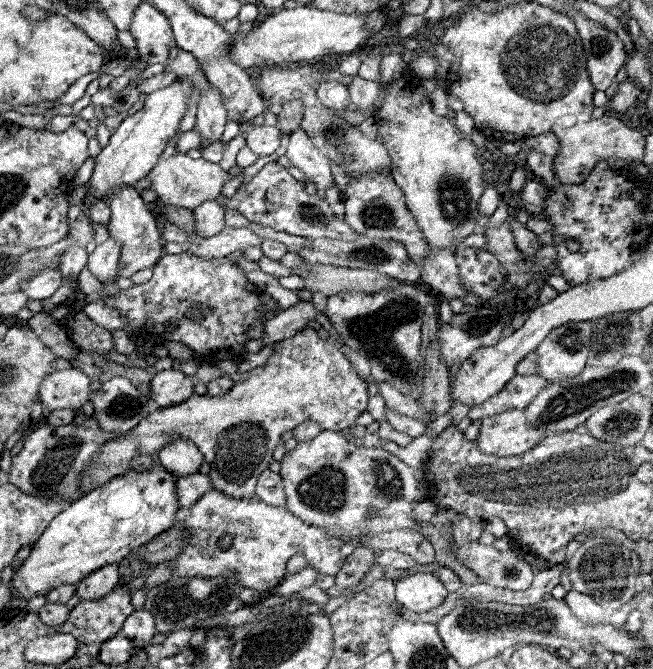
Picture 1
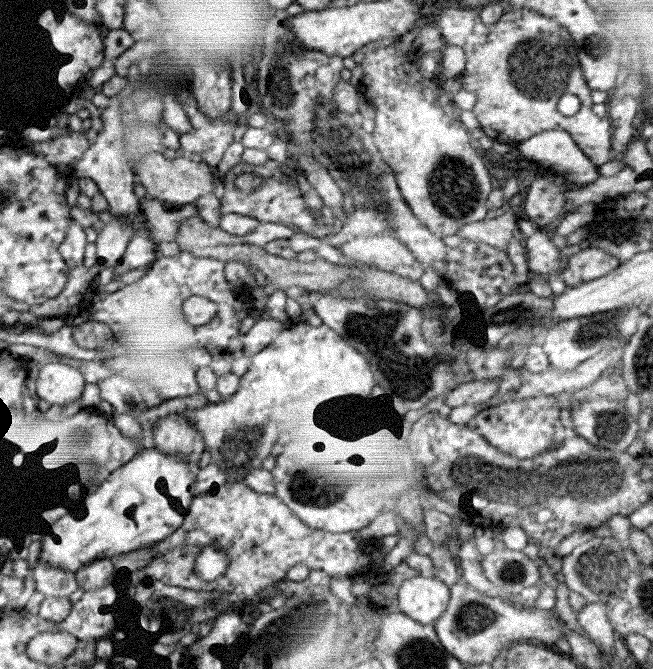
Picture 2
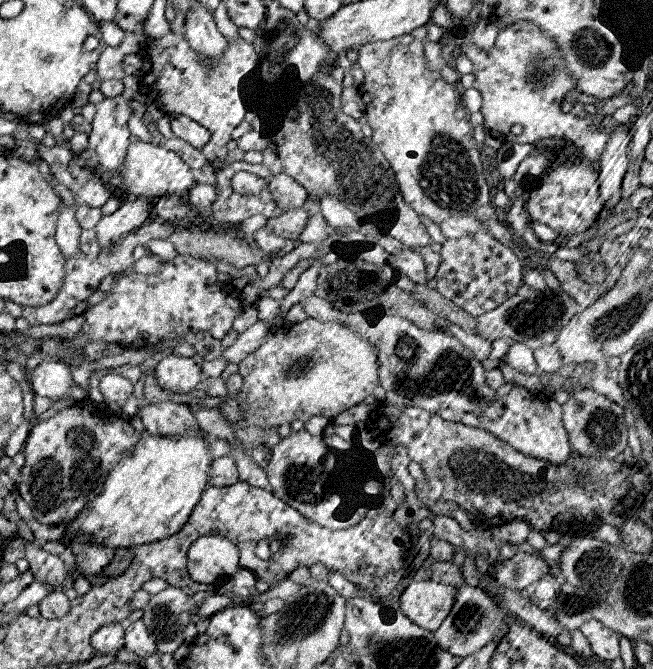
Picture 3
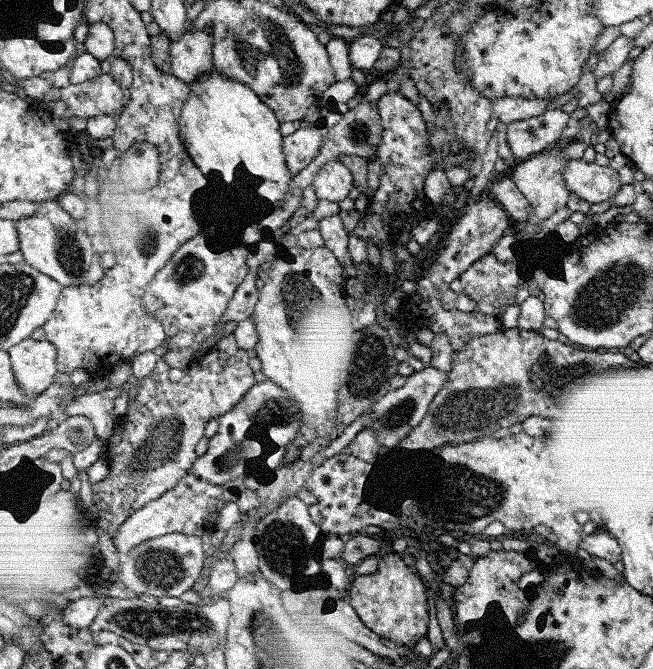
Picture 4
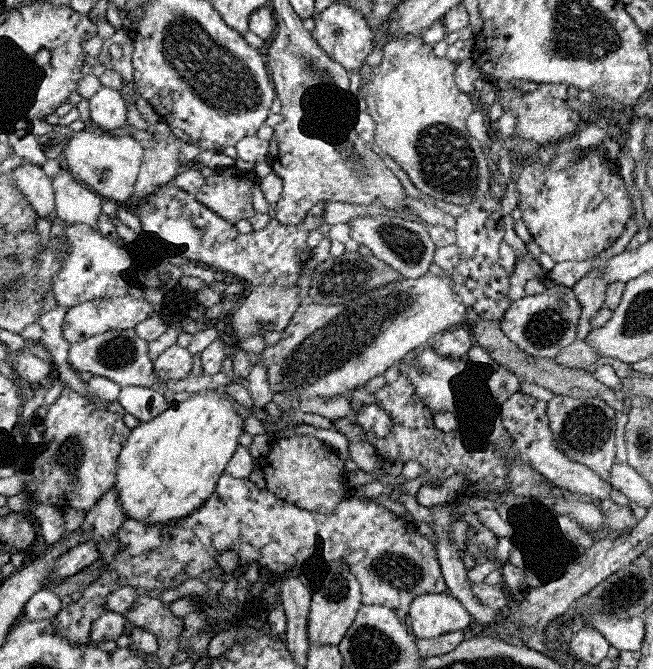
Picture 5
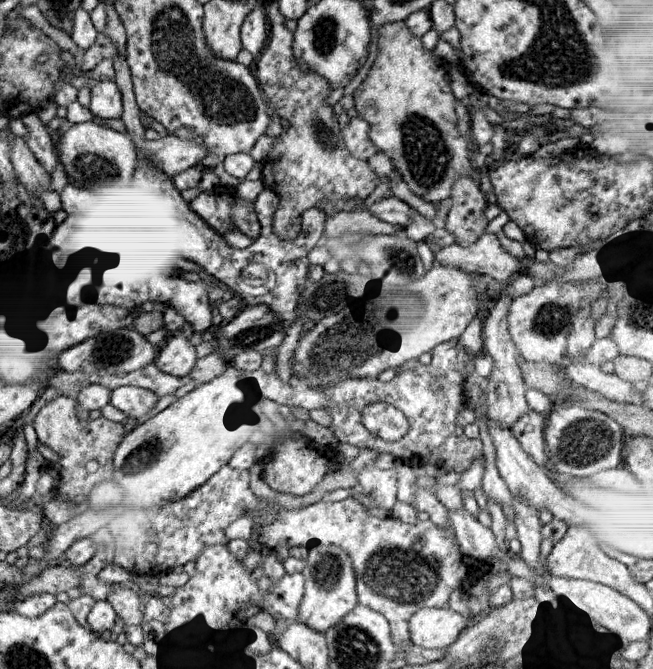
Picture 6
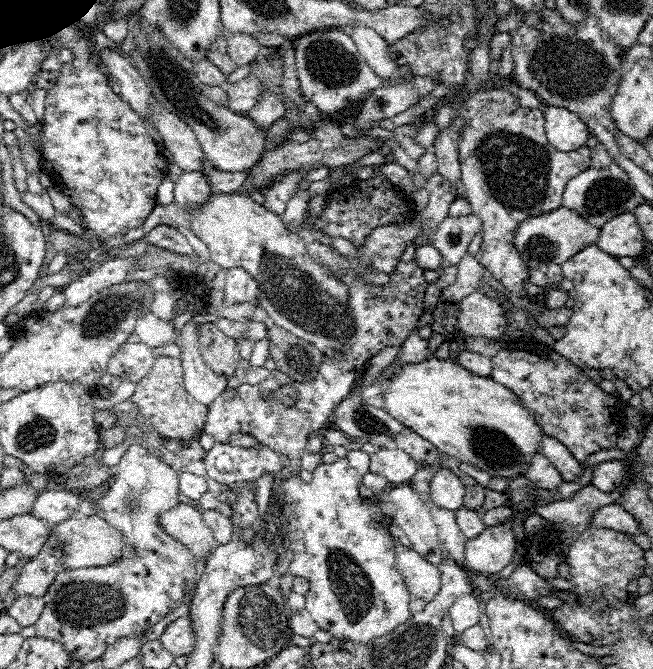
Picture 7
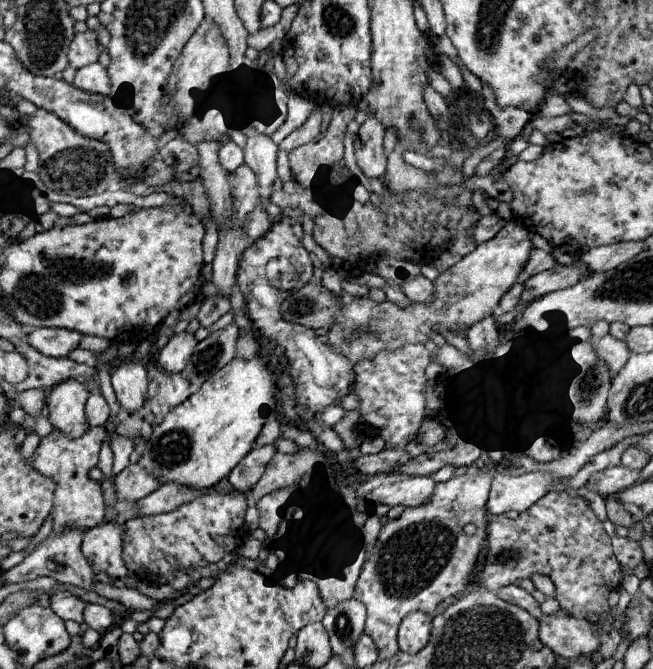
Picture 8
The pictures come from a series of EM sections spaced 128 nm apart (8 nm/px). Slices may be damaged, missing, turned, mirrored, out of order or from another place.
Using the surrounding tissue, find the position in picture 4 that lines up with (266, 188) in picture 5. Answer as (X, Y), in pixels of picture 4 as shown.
(486, 312)

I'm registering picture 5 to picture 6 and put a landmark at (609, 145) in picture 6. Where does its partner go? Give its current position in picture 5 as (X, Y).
(617, 135)

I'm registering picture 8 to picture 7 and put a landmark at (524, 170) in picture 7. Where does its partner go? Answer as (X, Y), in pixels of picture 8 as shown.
(399, 571)

